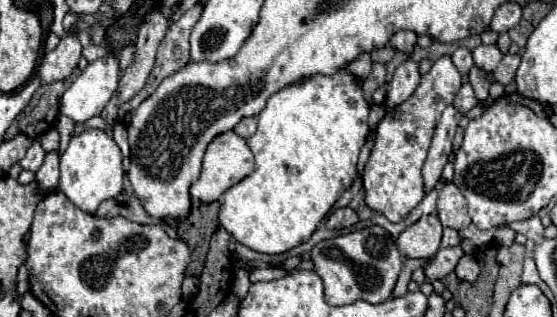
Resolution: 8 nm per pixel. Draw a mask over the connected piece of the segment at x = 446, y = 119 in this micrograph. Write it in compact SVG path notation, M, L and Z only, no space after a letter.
M448 105L442 113L442 119L436 127L436 133L434 133L434 139L432 139L432 145L430 145L430 151L428 151L428 159L426 159L424 169L422 169L426 193L430 189L434 189L436 183L440 181L440 177L442 177L442 169L444 169L448 155L452 151L452 139L454 139L456 125L458 125L460 117L462 115L452 105Z

